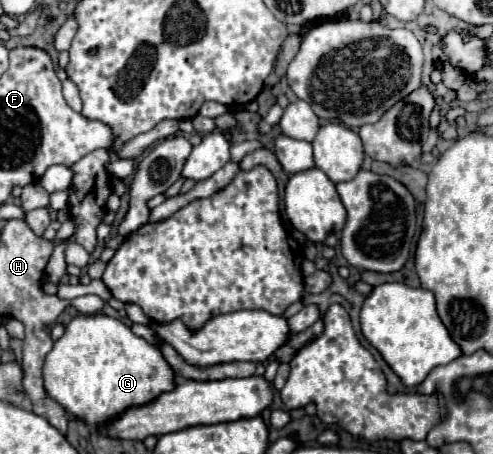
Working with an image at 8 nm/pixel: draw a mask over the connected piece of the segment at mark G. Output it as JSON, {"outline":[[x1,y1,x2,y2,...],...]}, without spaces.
{"outline":[[79,315,71,319,63,337,55,341,53,349,45,357,43,379,47,395,55,399,69,415,83,419,91,427,117,417,125,407,149,403,159,393,175,387,175,373,161,357,161,351,149,345,143,337,137,337,123,321,109,315]]}

